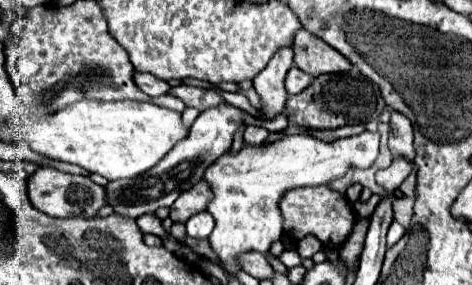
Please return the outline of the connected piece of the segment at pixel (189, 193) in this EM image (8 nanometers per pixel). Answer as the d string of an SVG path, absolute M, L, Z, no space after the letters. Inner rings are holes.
M205 179L197 181L191 189L183 191L177 201L171 205L171 219L175 223L185 223L191 215L199 213L199 211L205 211L209 201L211 201L211 187Z

